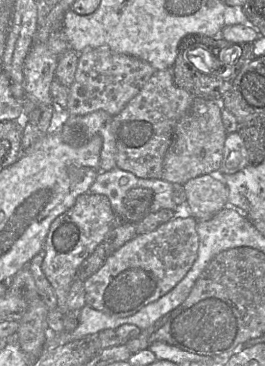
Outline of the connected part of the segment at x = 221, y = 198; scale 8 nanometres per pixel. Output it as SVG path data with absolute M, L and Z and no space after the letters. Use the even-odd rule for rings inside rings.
M204 174L184 185L186 202L197 221L208 221L228 205L228 188L220 179Z

